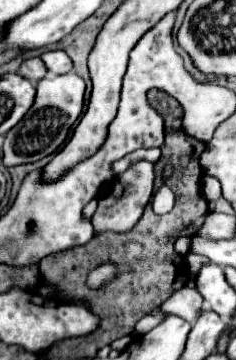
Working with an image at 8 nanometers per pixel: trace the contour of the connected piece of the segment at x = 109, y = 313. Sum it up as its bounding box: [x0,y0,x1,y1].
[39,89,207,341]

